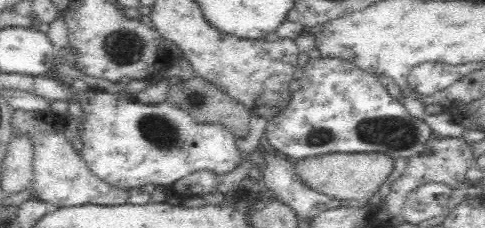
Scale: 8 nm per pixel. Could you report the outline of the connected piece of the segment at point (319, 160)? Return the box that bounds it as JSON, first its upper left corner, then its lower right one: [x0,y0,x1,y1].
[295,153,394,204]

